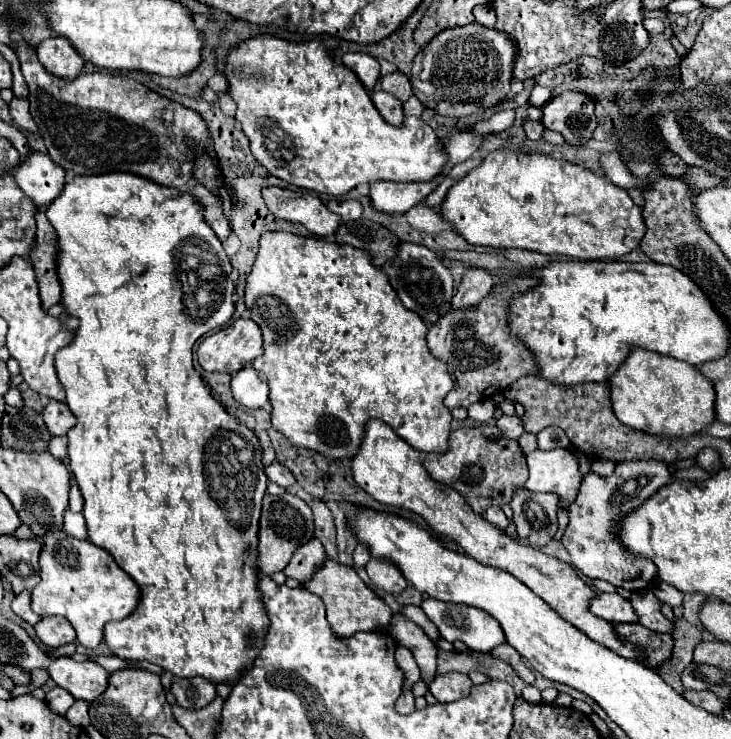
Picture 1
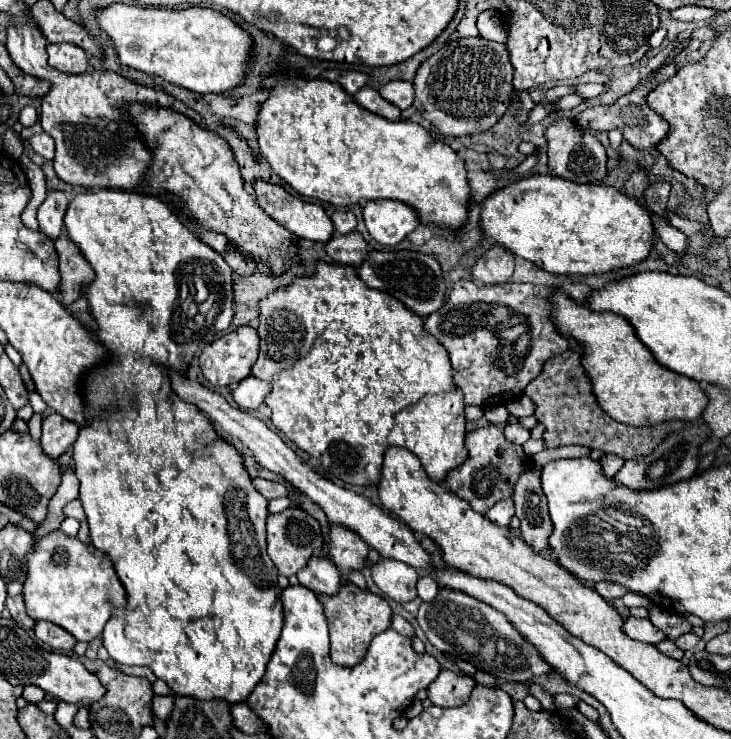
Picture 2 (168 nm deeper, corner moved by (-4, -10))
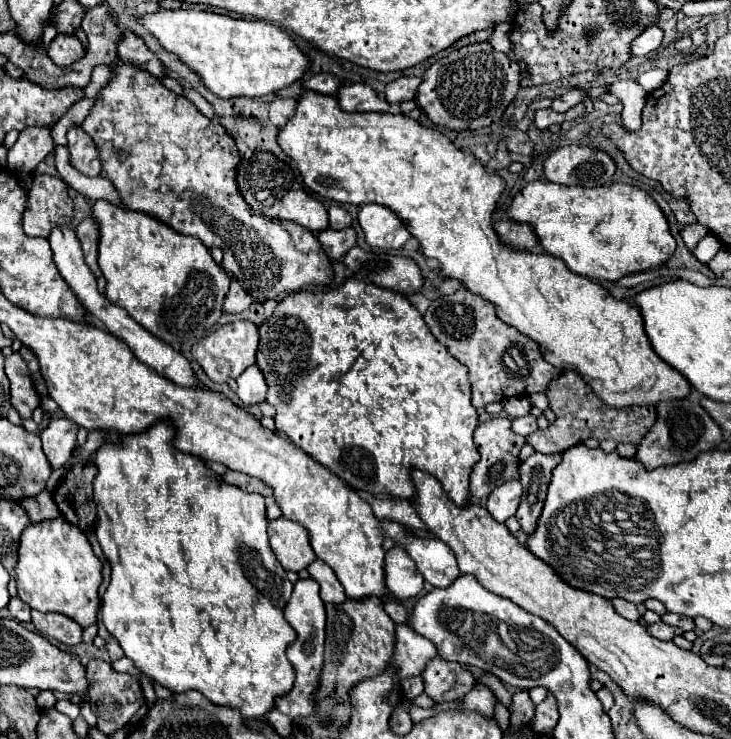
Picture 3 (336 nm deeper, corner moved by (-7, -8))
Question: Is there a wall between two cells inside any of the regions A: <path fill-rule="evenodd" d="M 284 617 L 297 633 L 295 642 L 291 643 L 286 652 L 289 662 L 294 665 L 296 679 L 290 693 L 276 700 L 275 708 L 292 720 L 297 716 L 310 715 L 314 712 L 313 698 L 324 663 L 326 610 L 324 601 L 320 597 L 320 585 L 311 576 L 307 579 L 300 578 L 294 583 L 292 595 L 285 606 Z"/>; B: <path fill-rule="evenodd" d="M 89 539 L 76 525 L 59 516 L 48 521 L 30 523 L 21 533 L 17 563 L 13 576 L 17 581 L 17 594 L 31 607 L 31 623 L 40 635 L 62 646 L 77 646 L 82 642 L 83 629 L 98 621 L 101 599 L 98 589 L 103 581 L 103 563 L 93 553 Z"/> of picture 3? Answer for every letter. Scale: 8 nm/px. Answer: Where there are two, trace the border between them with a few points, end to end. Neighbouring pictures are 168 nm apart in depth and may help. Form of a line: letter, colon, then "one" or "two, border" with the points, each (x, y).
A: one
B: two, border (31, 610), (34, 608), (43, 612), (62, 612), (84, 627)

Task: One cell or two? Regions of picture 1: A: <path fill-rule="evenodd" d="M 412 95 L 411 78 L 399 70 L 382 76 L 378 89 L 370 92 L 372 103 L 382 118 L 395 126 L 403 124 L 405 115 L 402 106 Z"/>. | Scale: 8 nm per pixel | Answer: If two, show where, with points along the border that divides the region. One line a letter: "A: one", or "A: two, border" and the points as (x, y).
A: two, border (378, 89), (388, 92), (402, 103)

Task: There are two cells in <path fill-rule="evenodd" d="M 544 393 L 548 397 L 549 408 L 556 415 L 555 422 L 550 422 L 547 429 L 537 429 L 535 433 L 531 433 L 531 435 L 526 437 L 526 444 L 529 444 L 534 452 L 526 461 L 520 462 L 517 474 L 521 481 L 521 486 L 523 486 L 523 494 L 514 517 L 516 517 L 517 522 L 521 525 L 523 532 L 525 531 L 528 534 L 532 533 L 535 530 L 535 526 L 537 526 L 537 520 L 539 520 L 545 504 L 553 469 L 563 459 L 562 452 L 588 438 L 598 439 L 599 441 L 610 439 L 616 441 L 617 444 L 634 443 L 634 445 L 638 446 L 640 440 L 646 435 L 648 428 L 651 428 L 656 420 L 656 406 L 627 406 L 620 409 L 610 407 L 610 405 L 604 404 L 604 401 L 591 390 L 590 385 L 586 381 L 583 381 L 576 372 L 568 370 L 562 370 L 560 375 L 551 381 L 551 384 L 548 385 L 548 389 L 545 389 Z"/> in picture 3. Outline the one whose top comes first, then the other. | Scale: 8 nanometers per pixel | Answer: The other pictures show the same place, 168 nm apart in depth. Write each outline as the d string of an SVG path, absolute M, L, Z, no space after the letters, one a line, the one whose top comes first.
M562 370L555 380L545 389L549 400L549 408L555 413L555 422L550 422L547 429L537 429L526 437L526 444L542 454L562 453L585 439L599 441L613 440L616 443L638 443L646 435L648 428L656 420L656 406L627 406L620 409L604 404L589 384L576 372Z
M533 452L518 468L518 478L523 486L523 494L515 516L525 533L532 533L541 516L552 472L563 459L562 453L542 454Z

